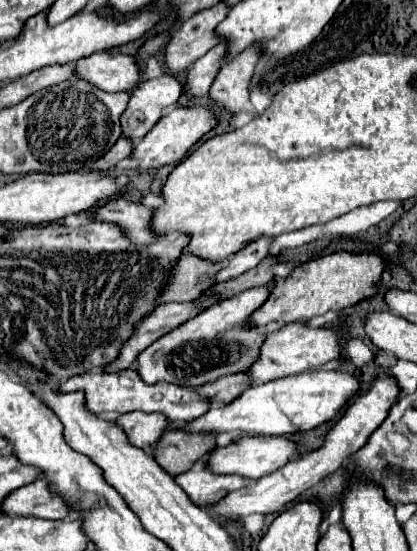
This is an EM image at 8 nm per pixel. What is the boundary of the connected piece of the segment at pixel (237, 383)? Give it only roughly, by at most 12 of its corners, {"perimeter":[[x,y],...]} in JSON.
{"perimeter":[[244,373],[220,377],[196,391],[212,405],[228,405],[252,381]]}

